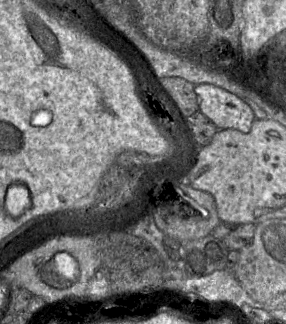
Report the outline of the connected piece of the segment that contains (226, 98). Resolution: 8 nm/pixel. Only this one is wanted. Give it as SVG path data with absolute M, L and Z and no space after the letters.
M211 84L195 85L199 111L218 129L248 133L256 119L250 106L236 95Z

